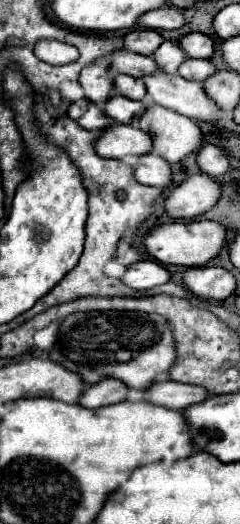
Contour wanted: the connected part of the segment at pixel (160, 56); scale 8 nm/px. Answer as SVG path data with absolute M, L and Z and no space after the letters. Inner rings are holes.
M165 40L155 52L153 52L153 60L157 62L159 70L167 72L167 74L175 74L177 66L181 66L181 62L185 60L185 52L181 52L181 48L177 46L177 42Z

